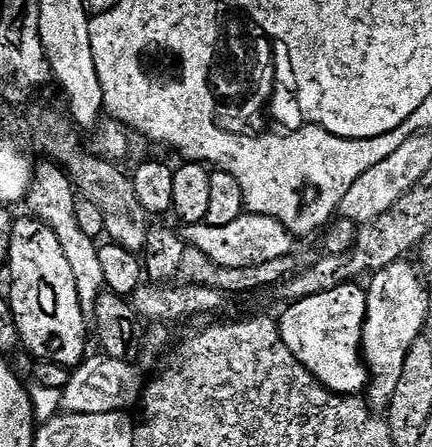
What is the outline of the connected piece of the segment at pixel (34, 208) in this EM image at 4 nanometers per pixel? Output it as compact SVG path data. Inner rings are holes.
M45 161L36 166L35 178L31 184L31 190L27 194L26 209L32 216L43 220L57 235L61 242L61 249L69 260L69 267L73 270L74 282L77 283L78 299L85 313L95 310L96 301L104 292L105 283L102 274L98 244L84 233L80 221L76 215L77 191L73 180L67 172L56 162Z

